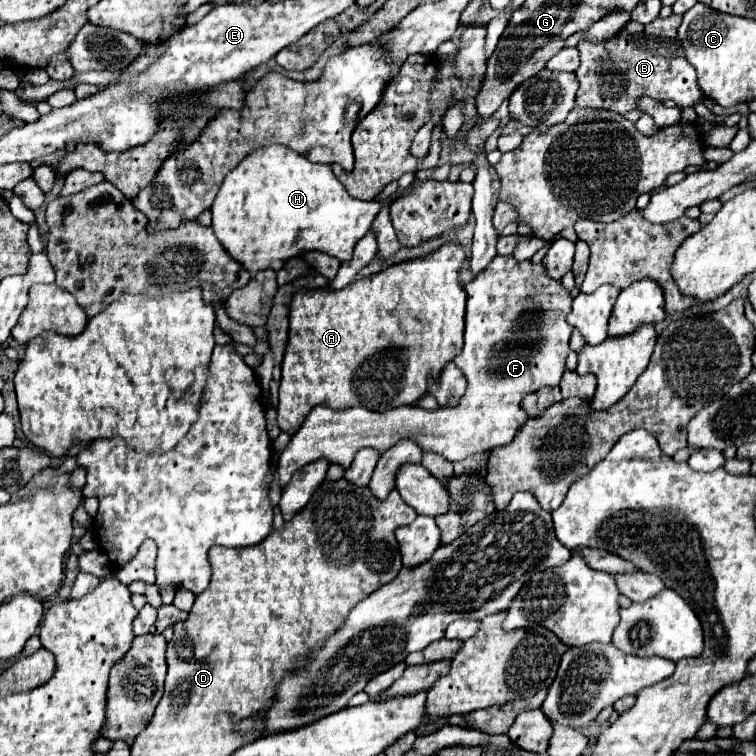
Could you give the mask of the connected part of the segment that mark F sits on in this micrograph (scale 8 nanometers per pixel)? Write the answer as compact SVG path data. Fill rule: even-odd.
M495 256L491 266L483 270L477 278L465 284L467 292L467 314L465 314L465 344L461 354L453 358L459 370L467 378L467 390L457 406L439 406L437 410L423 412L419 406L399 406L389 412L371 412L367 408L347 408L331 410L327 406L317 406L311 410L297 434L293 434L289 446L279 456L279 484L281 488L289 482L291 474L305 464L325 456L329 462L337 462L349 468L353 456L359 448L375 448L379 452L391 448L399 438L413 438L423 450L433 450L451 462L463 460L477 452L487 452L497 446L507 446L515 438L517 430L527 422L527 412L521 408L525 394L537 392L543 386L557 386L565 370L565 360L569 354L569 338L573 326L567 324L567 314L571 310L571 296L563 288L561 280L555 280L543 270L543 264L533 264L531 260L517 262L513 256Z

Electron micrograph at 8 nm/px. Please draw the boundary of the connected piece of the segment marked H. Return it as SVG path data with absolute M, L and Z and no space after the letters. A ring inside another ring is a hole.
M271 144L261 146L259 150L253 150L235 166L223 180L211 212L213 212L213 232L223 244L223 248L251 274L259 270L279 270L289 258L295 258L301 252L307 250L319 250L323 254L335 256L341 262L349 260L353 254L355 244L369 232L371 222L383 202L363 202L357 198L351 198L347 194L345 186L335 178L329 164L313 164L305 156L293 152L287 146Z

